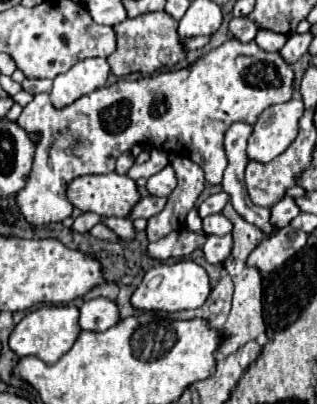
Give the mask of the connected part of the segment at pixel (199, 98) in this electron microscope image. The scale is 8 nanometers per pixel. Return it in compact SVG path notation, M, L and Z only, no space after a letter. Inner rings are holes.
M230 39L220 47L208 51L204 57L194 61L192 65L178 69L178 71L164 71L150 77L142 77L136 81L118 79L110 87L102 87L92 91L90 95L80 97L72 105L64 109L54 109L50 97L46 93L34 95L34 99L22 109L18 117L18 125L28 133L40 133L40 141L34 155L32 173L24 189L18 191L16 203L30 225L48 225L56 221L64 221L72 215L72 203L66 199L66 185L78 175L90 173L110 173L115 171L116 159L124 151L132 149L134 145L154 147L158 151L172 151L174 155L184 155L198 163L210 185L222 183L222 175L226 169L228 159L222 157L224 153L224 133L236 121L246 121L250 125L256 123L258 115L276 105L290 101L292 97L292 79L294 73L290 65L280 57L280 53L266 53L262 51L256 41L240 43L238 39Z

